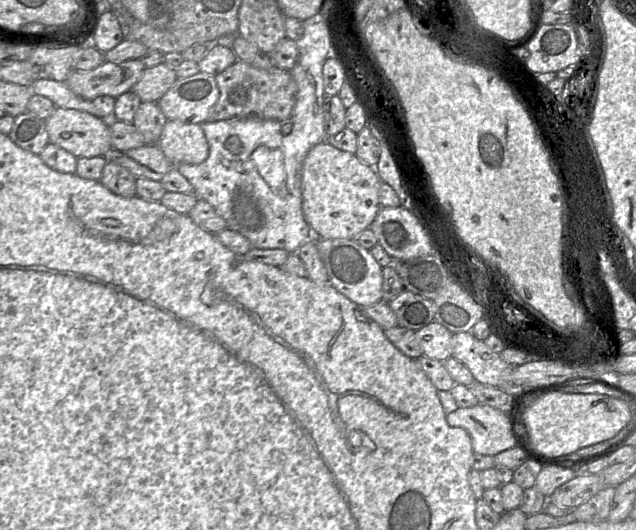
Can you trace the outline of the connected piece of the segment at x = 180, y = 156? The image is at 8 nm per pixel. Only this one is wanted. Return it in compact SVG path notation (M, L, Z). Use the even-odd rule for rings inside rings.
M167 120L157 145L173 165L198 165L209 155L209 145L200 124Z

